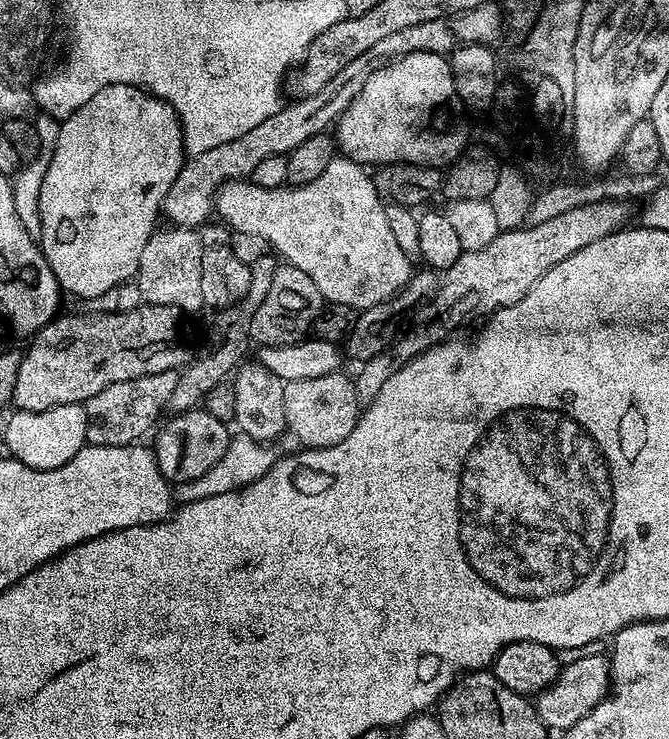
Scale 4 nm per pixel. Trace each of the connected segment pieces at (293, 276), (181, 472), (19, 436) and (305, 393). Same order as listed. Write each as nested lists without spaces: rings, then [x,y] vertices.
[[[281,263],[274,274],[274,282],[270,282],[266,298],[259,300],[256,305],[248,335],[255,343],[257,340],[257,345],[266,348],[296,344],[312,332],[312,323],[321,307],[322,297],[310,274],[302,274],[302,270],[293,264]]]
[[[200,406],[177,412],[171,418],[173,420],[165,422],[164,429],[162,424],[155,433],[156,444],[151,445],[152,455],[156,457],[156,465],[165,480],[173,485],[188,484],[200,478],[222,456],[230,439],[229,425]]]
[[[67,404],[38,412],[13,411],[4,430],[7,452],[13,459],[34,469],[56,469],[81,451],[87,440],[85,408],[81,404]]]
[[[337,370],[322,374],[322,378],[302,378],[287,381],[283,388],[283,412],[287,431],[298,440],[304,448],[329,448],[358,422],[362,411],[362,402],[356,393],[356,382],[351,375],[343,376]]]

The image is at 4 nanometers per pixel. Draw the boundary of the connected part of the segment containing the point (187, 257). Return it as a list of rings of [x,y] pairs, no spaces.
[[[168,226],[153,232],[142,250],[140,268],[134,284],[140,287],[140,300],[145,304],[172,306],[181,313],[196,312],[205,307],[202,298],[202,250],[200,237],[187,226]]]

